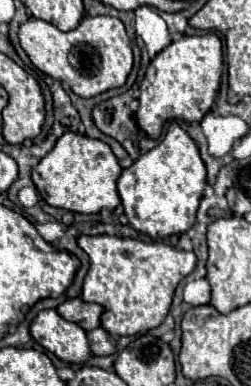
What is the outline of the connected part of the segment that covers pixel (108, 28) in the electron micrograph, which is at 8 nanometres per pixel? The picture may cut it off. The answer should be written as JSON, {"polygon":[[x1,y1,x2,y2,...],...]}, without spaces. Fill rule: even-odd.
{"polygon":[[84,16,80,26,70,32,60,32,54,24,30,18,20,26,20,46,32,64,46,76,60,80,82,98,98,96,126,84,132,70,132,48,124,24,112,16],[86,56,86,58,84,58],[76,58,76,66,70,62]]}

